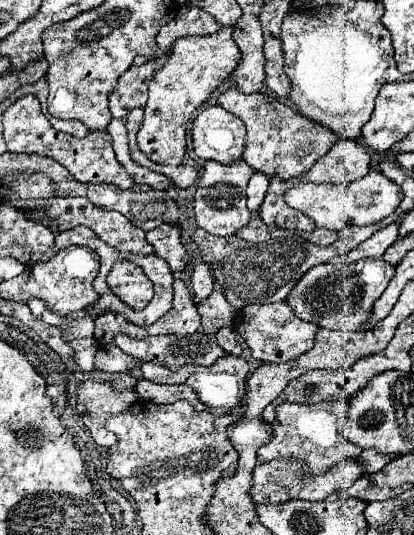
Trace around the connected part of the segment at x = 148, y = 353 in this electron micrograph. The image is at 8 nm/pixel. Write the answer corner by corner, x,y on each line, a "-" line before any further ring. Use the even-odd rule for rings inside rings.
193,333
193,335
161,335
161,337
149,337
149,339
129,339
127,335
115,335
113,337
113,345
117,345
119,349
123,349
125,353
131,353
133,357
139,357
141,361
151,361
151,363
159,363
171,371
177,371
181,369
183,365
213,365
219,357
227,355
217,343
215,343
215,337
213,335
205,335
205,333

